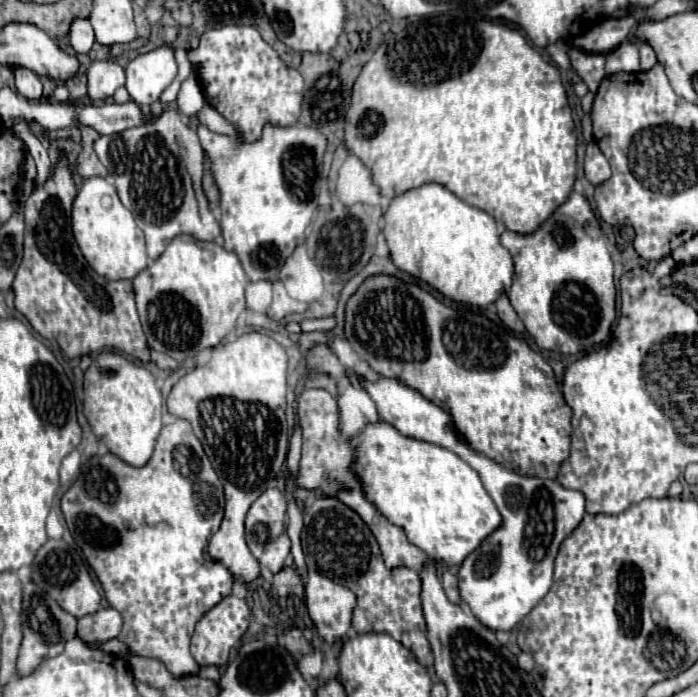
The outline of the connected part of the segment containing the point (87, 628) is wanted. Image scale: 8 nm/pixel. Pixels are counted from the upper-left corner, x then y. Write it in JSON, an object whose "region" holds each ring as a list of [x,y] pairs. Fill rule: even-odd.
{"region":[[[100,609],[98,613],[86,615],[78,619],[78,637],[86,643],[106,643],[114,637],[118,637],[122,629],[122,615],[112,609]]]}

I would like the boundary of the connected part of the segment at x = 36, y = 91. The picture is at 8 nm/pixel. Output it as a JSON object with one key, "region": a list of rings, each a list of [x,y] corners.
{"region":[[[14,67],[14,83],[18,93],[22,93],[26,99],[40,99],[42,97],[42,83],[36,73],[24,67]]]}

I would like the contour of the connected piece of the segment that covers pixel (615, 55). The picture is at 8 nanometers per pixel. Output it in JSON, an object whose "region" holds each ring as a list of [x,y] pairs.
{"region":[[[632,41],[620,43],[614,51],[606,53],[606,73],[618,73],[618,71],[640,71],[640,55],[638,47]]]}

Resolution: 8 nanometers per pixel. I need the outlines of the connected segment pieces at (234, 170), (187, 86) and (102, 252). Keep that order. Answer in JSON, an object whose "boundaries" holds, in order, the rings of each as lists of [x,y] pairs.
{"boundaries":[[[[196,123],[194,127],[200,137],[202,149],[212,165],[214,183],[220,189],[220,227],[224,235],[224,249],[236,251],[250,281],[278,279],[284,261],[290,257],[296,245],[304,243],[304,231],[318,205],[318,193],[320,193],[318,169],[322,167],[328,143],[326,135],[306,125],[274,127],[272,123],[266,123],[262,137],[258,141],[246,143],[246,141],[236,141],[230,135],[214,133],[200,123]]],[[[192,73],[184,83],[182,83],[182,89],[178,93],[178,109],[180,113],[183,113],[192,123],[196,123],[196,111],[202,109],[204,105],[207,105],[207,100],[204,99],[204,93],[202,93],[202,87],[198,83],[198,77],[196,73]]],[[[90,177],[82,181],[72,205],[72,233],[88,265],[108,281],[134,279],[148,265],[144,233],[136,225],[134,215],[120,203],[116,187],[104,177]]]]}

